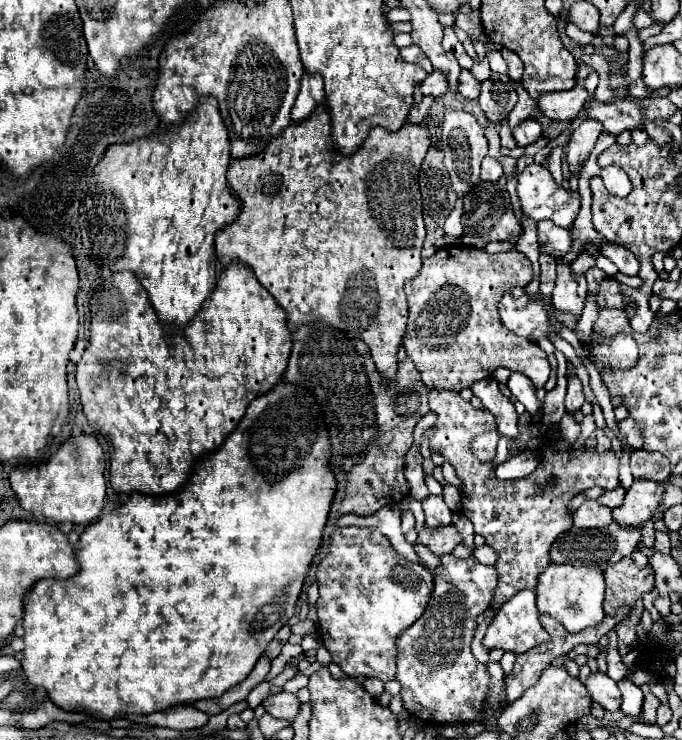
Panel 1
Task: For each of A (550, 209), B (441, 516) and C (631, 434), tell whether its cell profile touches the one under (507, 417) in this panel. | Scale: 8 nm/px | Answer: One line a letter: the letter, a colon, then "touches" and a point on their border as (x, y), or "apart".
A: apart
B: apart
C: apart

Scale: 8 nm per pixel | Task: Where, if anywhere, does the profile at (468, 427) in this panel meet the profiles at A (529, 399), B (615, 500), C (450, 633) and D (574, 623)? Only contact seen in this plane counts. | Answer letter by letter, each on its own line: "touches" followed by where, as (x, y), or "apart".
A: apart
B: touches (613, 489)
C: touches (496, 587)
D: touches (539, 574)

